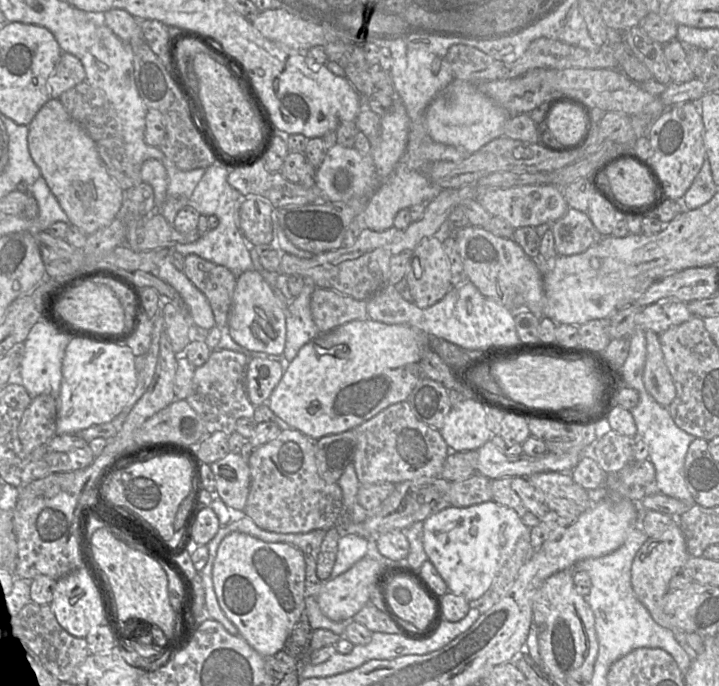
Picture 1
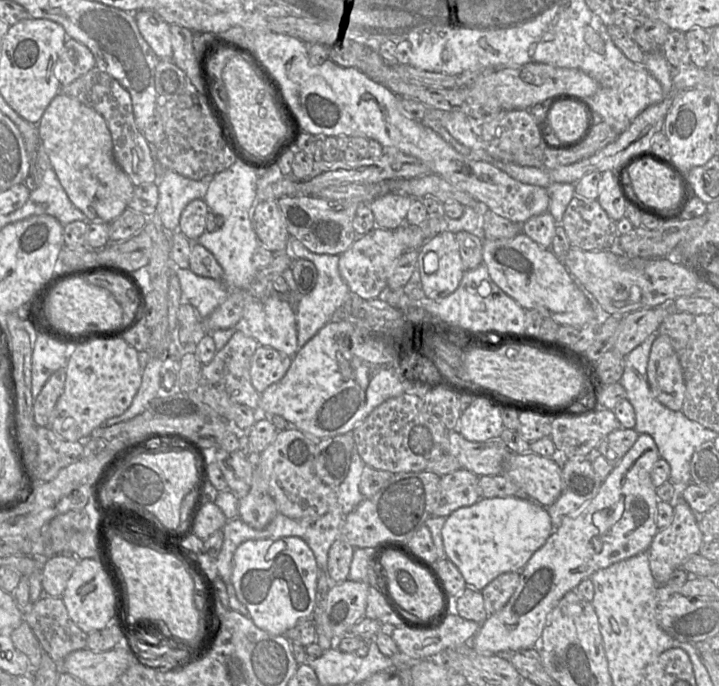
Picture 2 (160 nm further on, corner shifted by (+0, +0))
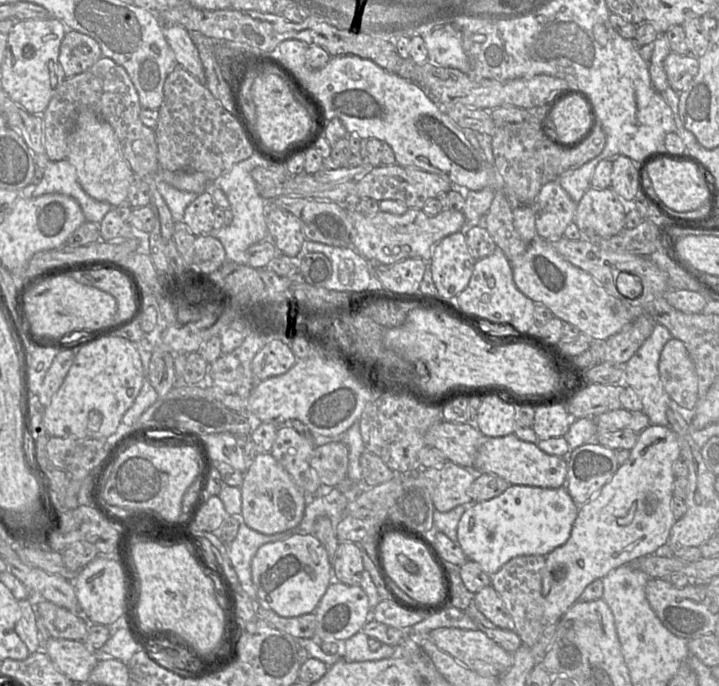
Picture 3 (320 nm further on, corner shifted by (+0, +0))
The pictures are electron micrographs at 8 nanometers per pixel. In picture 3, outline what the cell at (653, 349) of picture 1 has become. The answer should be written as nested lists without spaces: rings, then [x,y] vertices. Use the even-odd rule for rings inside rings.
[[[671,338],[659,358],[659,375],[669,399],[686,409],[698,403],[698,378],[694,363],[684,345]]]

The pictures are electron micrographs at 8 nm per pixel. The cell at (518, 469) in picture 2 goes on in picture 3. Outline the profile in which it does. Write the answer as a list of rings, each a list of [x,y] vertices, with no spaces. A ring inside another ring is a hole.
[[[512,433],[503,437],[484,438],[474,462],[474,470],[497,475],[510,485],[559,488],[566,484],[568,465],[564,457],[549,455],[537,444],[522,441]]]

